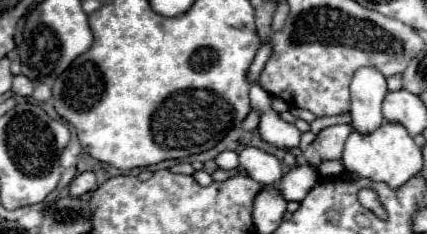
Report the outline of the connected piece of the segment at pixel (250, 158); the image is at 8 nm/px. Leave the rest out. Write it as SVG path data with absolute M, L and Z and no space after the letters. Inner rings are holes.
M247 146L239 154L239 170L263 186L273 186L283 176L281 162L273 154L253 146Z

